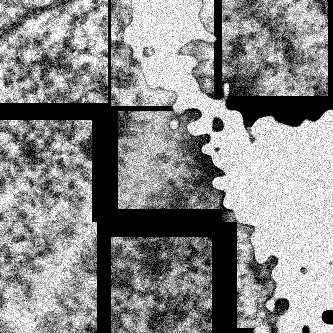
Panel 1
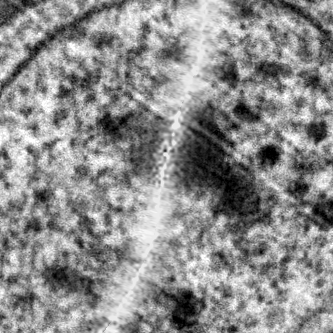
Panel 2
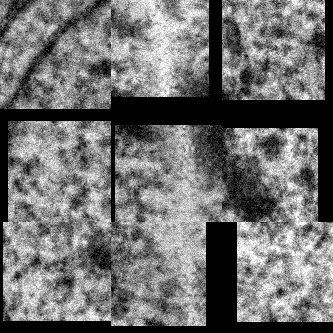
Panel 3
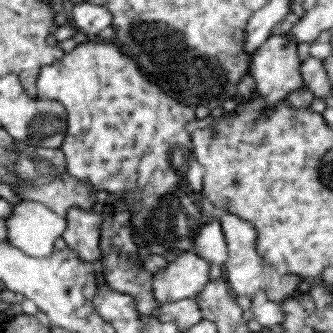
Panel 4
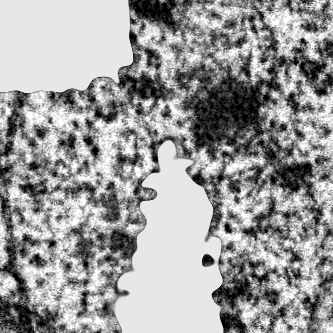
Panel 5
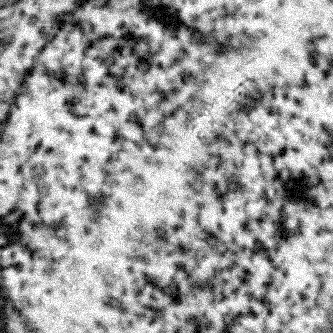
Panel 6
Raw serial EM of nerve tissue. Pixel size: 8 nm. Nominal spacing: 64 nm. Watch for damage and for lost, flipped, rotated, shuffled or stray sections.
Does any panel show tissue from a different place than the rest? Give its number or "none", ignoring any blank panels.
4

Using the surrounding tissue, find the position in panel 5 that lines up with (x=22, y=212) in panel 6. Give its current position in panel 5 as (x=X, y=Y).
(x=39, y=223)

